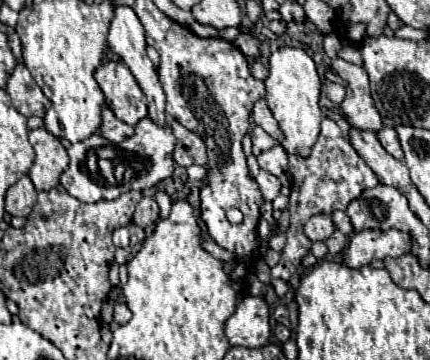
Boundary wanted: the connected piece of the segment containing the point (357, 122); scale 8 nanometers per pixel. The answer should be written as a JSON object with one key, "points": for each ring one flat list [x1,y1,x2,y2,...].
{"points":[[343,59,331,61,333,71,345,81,345,99,341,103,343,115,351,121,357,129,373,129,379,131,383,127,377,109,373,107,373,99,369,95,369,79,363,67,345,63]]}

